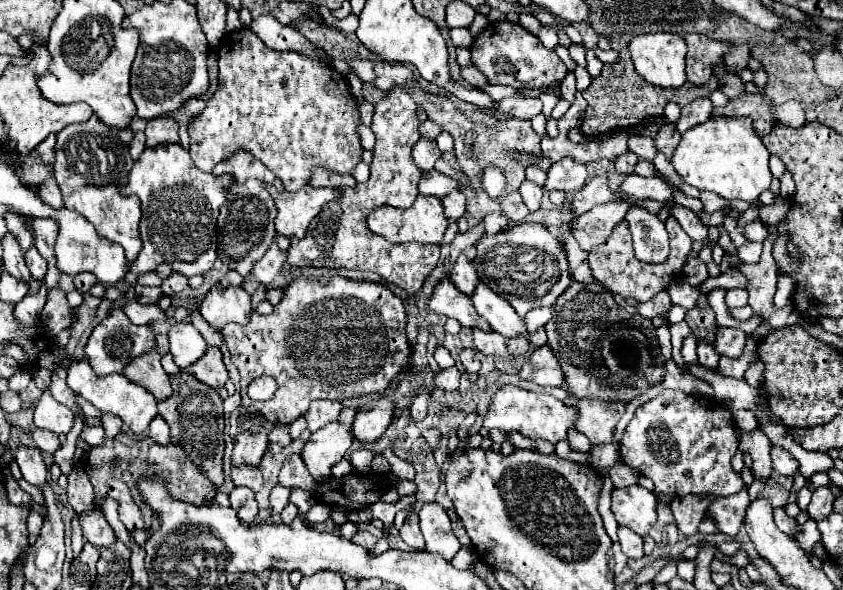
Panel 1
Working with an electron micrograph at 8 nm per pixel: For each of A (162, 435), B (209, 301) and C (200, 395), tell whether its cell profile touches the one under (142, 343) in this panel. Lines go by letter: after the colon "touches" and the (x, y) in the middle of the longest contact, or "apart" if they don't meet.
A: apart
B: apart
C: apart

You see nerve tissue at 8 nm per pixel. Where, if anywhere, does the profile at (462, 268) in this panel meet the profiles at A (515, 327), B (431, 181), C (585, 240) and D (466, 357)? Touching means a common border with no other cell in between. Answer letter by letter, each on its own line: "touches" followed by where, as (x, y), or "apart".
A: touches (474, 289)
B: apart
C: apart
D: apart

